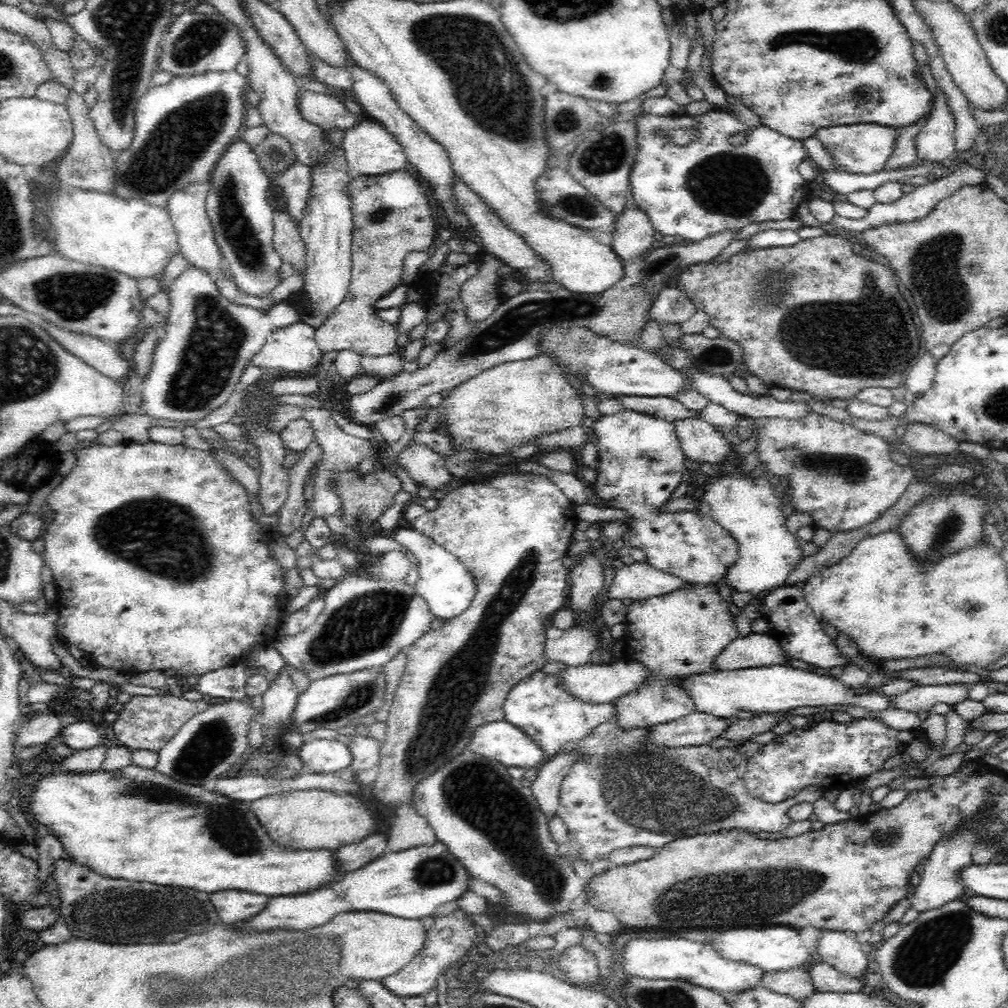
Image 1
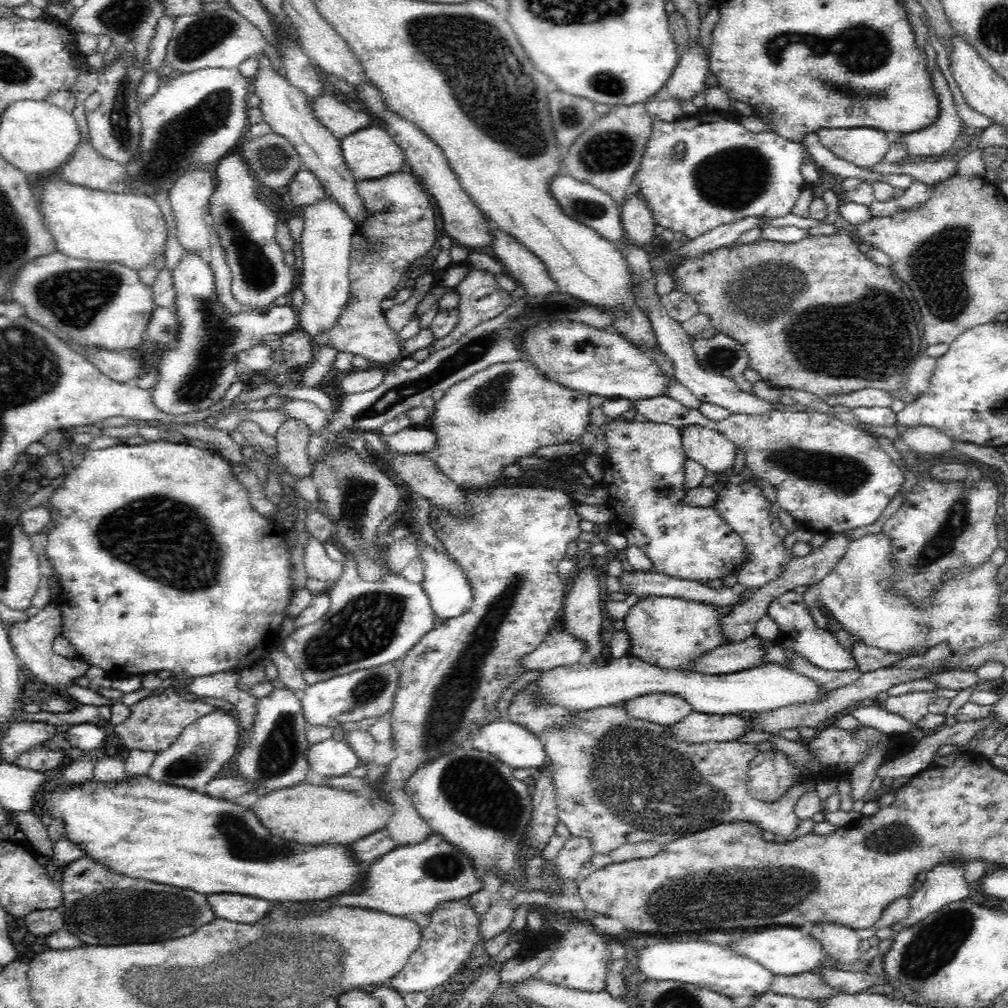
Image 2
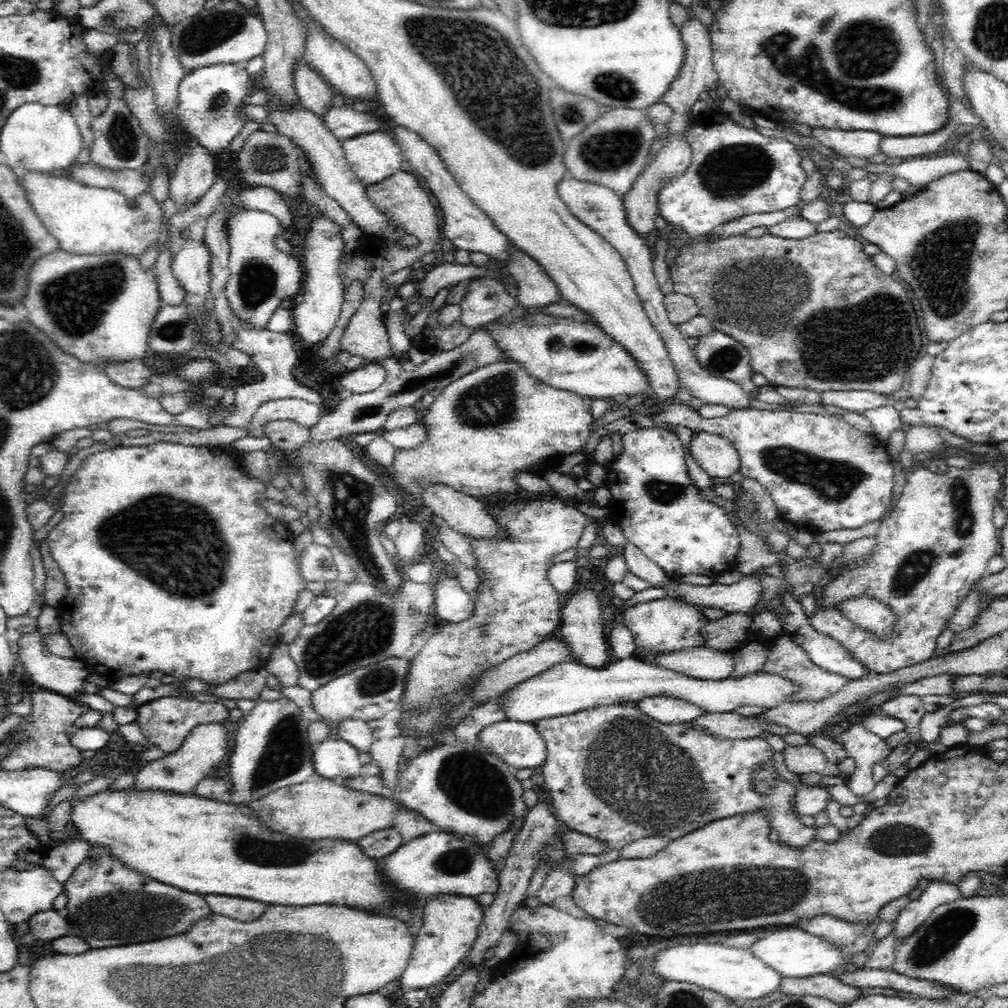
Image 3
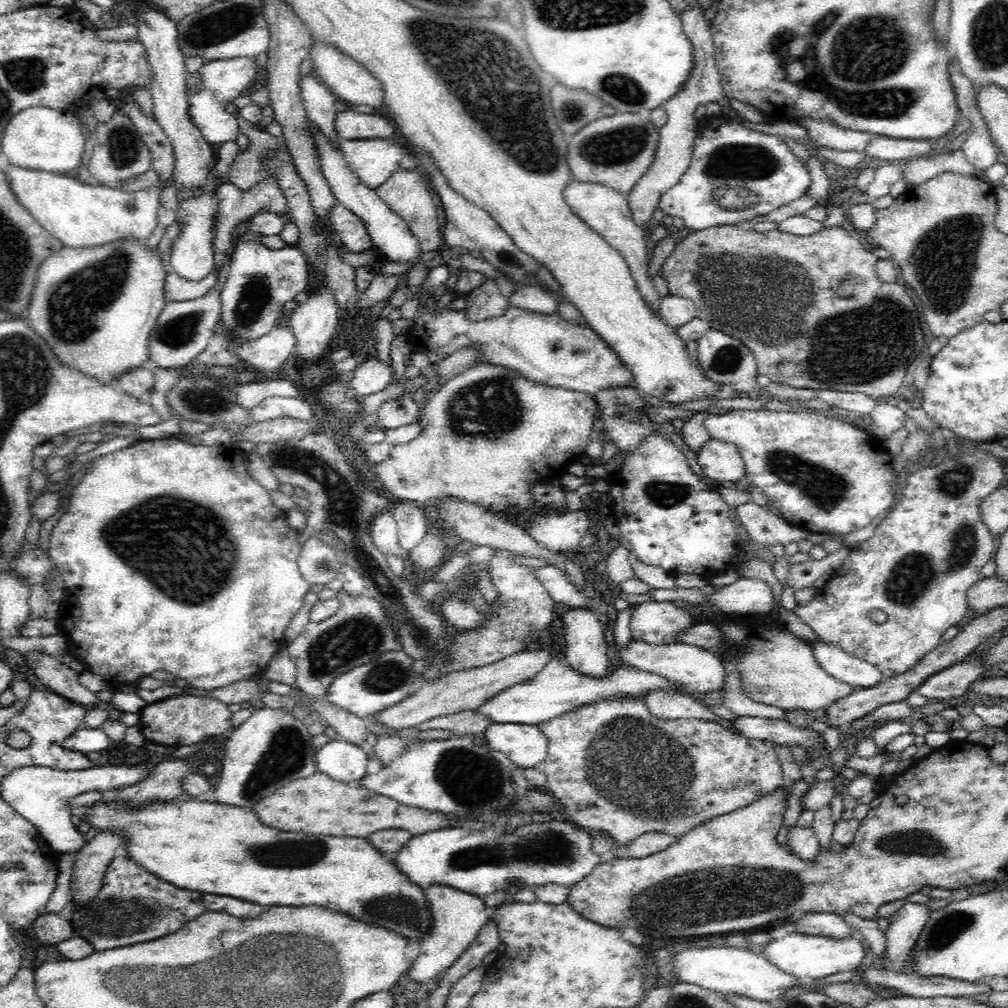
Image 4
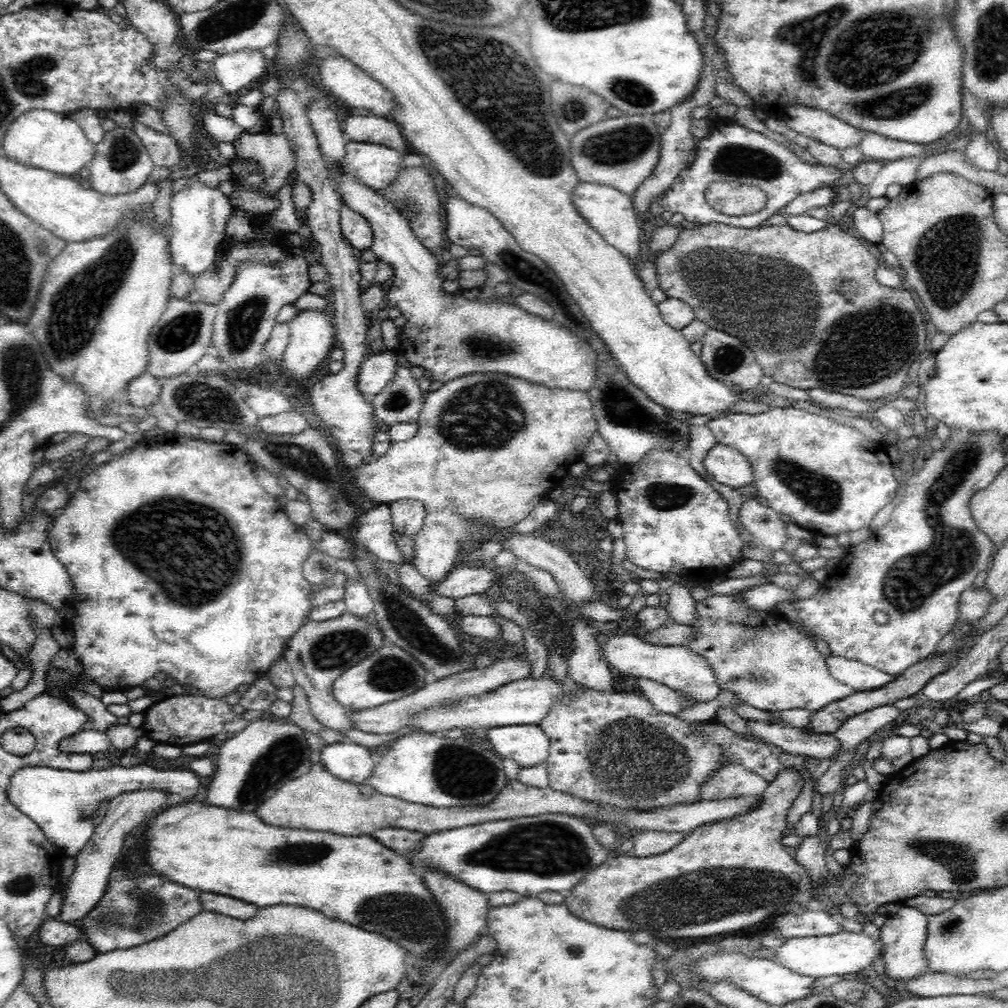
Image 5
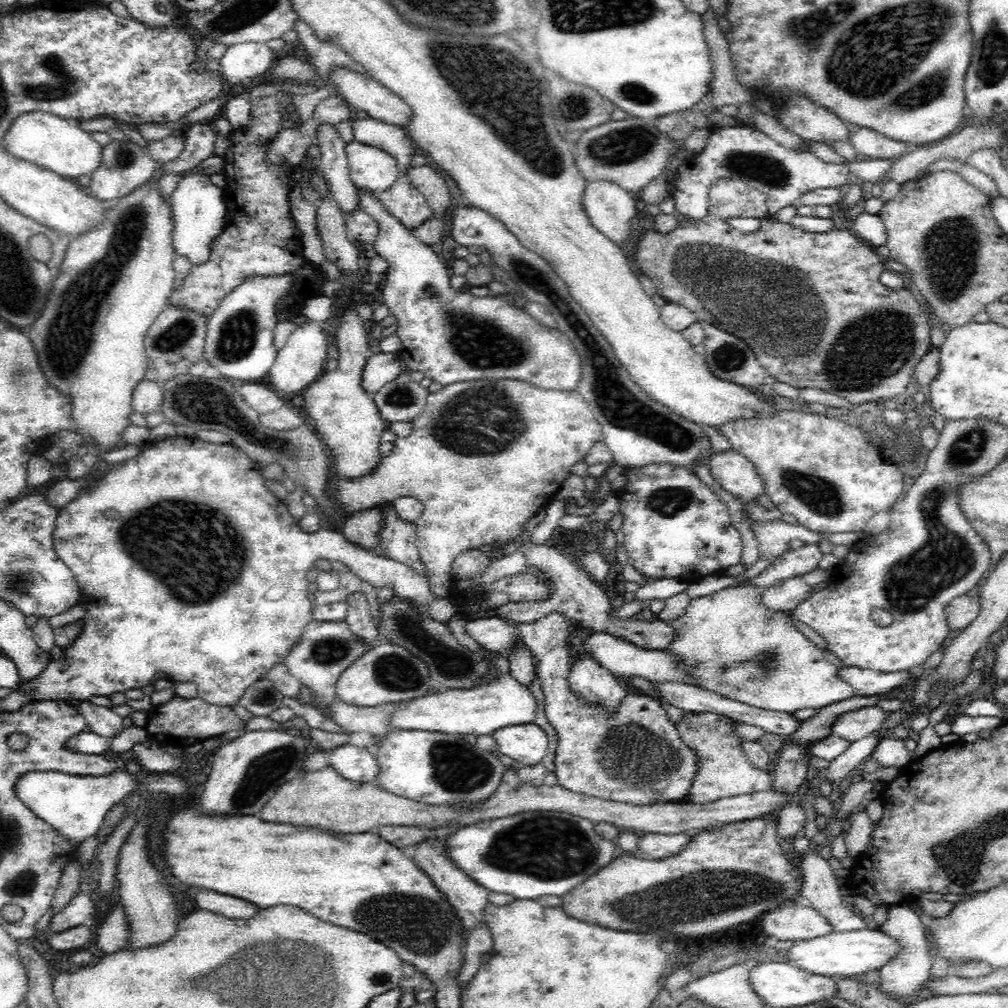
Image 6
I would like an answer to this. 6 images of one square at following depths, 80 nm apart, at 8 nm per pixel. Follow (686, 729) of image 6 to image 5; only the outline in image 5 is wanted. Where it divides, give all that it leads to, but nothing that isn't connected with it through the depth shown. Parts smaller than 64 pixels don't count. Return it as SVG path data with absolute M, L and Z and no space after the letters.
M730 764L702 786L702 799L716 801L738 796L761 796L768 786L760 776L747 772L742 766Z

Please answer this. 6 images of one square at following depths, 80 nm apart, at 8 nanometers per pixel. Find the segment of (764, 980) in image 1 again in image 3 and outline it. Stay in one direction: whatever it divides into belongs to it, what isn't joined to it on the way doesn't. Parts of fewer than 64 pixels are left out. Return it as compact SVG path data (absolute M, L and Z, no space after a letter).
M814 974L806 976L806 978L781 977L778 990L786 995L813 996L836 1004L845 1004L854 1000L856 996L866 993L866 991L848 986L846 983L840 983L836 976L824 974Z

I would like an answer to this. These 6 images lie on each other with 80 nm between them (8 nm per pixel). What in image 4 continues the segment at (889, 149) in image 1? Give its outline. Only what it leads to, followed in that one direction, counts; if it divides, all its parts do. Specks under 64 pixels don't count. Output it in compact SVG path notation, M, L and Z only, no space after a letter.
M804 117L796 120L808 130L809 138L820 146L834 148L834 150L856 150L856 152L865 152L867 144L870 144L874 135L869 132L855 131L832 125L830 121L820 121Z

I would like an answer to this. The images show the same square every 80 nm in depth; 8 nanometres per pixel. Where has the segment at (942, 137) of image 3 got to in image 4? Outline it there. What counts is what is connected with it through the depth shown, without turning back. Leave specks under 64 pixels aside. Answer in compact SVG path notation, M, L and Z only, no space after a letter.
M882 135L872 137L865 153L880 160L902 160L922 157L930 152L934 140L910 140L906 138L888 138Z

